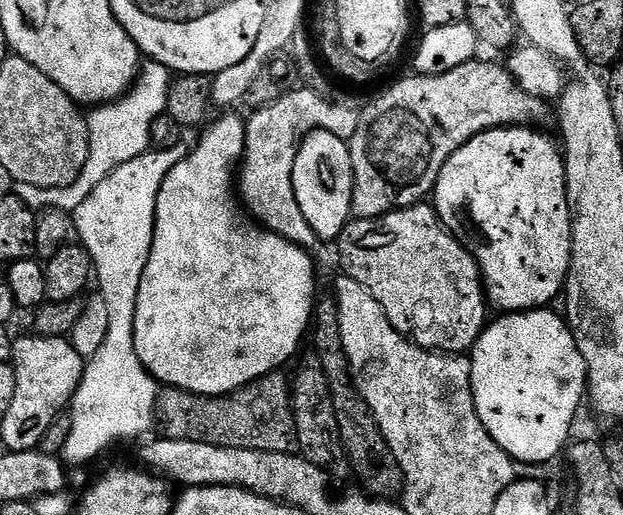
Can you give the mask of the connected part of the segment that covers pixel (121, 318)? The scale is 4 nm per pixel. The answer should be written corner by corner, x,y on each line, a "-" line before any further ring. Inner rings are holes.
187,148
151,149
132,161
124,161
92,193
84,205
73,211
76,239
86,248
93,263
96,283
102,286
100,297
108,309
108,337
90,359
85,360
82,380
68,409
72,430
62,450
69,465
82,465
96,458
116,441
149,436
155,422
154,405
160,394
158,380
144,369
136,357
136,297
140,294
140,277
154,248
156,205
164,177
187,157

